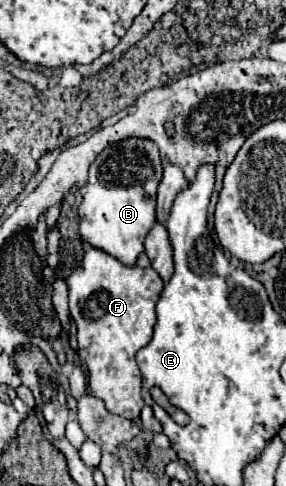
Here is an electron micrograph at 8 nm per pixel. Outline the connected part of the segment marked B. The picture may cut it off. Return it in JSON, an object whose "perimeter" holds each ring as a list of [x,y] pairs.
{"perimeter":[[[127,138],[105,148],[89,168],[89,180],[83,190],[83,200],[79,204],[79,234],[83,242],[89,242],[93,248],[115,256],[125,266],[135,266],[137,256],[143,254],[143,240],[155,224],[155,198],[161,174],[163,166],[159,158],[159,148],[151,144],[151,140]]]}

